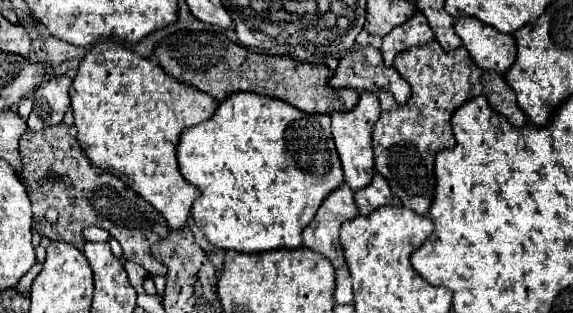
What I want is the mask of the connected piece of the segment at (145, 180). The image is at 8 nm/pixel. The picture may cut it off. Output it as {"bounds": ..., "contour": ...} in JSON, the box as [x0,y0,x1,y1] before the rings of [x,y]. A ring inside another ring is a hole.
{"bounds":[69,41,217,229],"contour":[[[111,41],[95,45],[85,55],[71,83],[69,95],[79,143],[85,155],[91,159],[91,163],[113,173],[115,177],[121,177],[137,195],[141,195],[163,215],[169,229],[181,229],[189,217],[193,201],[199,197],[199,191],[181,177],[175,157],[175,145],[179,141],[179,133],[185,127],[203,123],[209,117],[213,117],[217,101],[207,93],[201,93],[169,77],[161,69],[161,65],[157,65],[157,61],[139,57],[137,53]]]}

